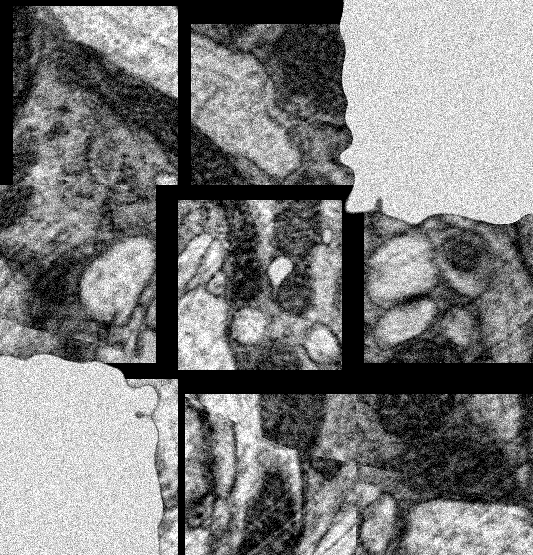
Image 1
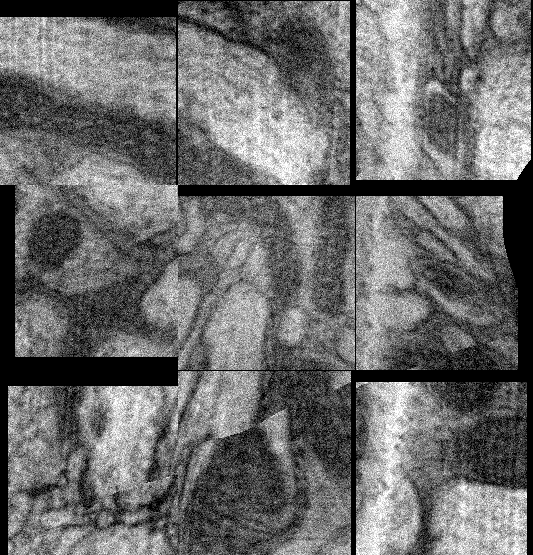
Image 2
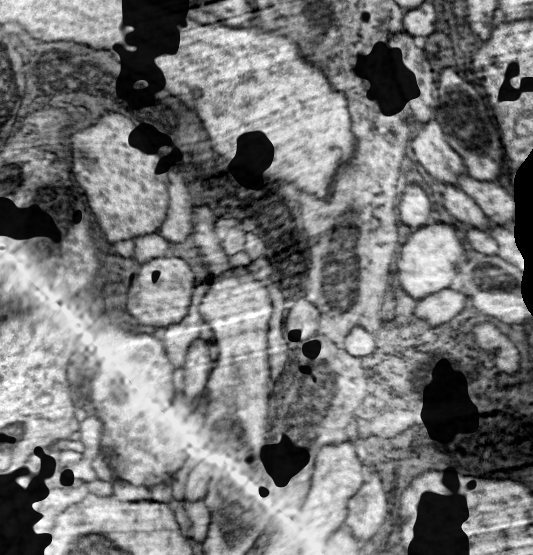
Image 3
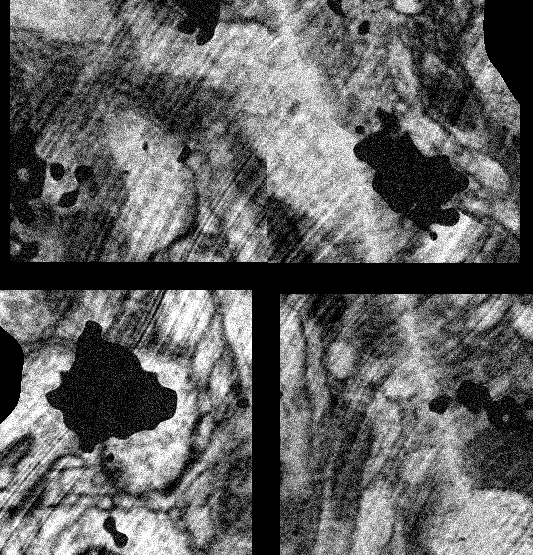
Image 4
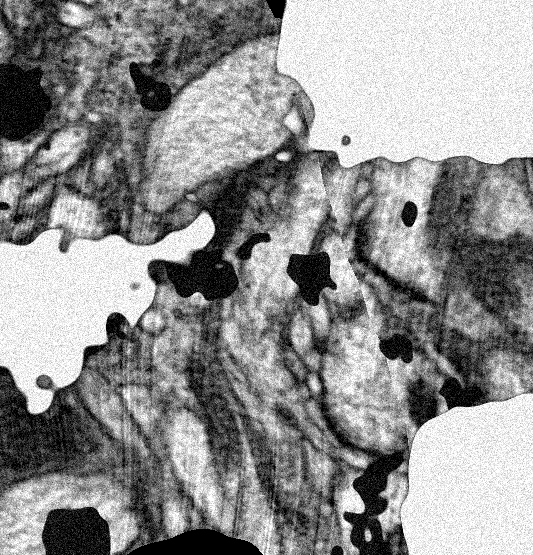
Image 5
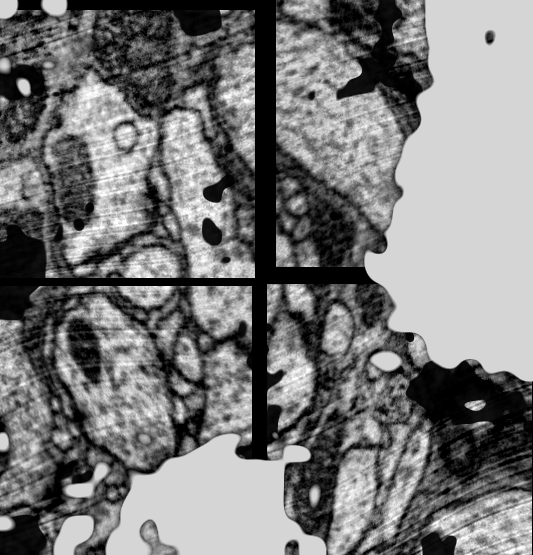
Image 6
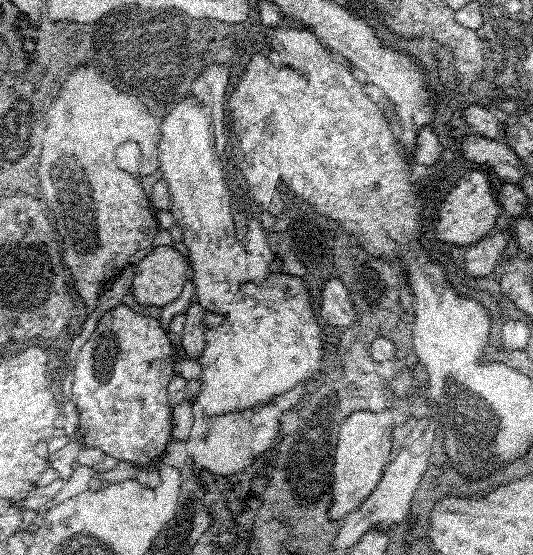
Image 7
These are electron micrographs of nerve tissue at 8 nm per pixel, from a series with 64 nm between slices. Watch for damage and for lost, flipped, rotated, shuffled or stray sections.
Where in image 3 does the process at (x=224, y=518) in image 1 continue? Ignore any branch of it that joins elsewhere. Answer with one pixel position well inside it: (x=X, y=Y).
(x=199, y=481)

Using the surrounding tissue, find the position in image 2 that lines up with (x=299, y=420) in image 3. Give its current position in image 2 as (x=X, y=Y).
(x=331, y=426)

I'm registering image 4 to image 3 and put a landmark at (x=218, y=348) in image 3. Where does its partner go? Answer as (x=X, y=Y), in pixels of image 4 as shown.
(x=237, y=377)

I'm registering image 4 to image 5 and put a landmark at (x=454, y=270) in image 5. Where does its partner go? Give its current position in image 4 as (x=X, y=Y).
(x=110, y=245)

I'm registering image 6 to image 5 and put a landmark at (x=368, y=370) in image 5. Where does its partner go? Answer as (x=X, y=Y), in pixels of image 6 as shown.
(x=122, y=379)

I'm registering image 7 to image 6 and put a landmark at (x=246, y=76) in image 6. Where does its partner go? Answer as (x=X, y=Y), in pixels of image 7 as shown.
(x=248, y=83)

